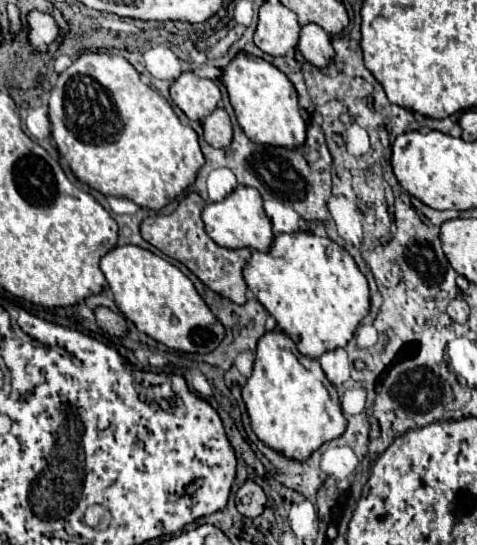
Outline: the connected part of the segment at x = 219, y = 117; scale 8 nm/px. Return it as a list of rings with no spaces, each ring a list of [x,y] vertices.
[[[216,108],[204,122],[204,140],[214,148],[226,148],[232,142],[232,122],[226,110]]]

